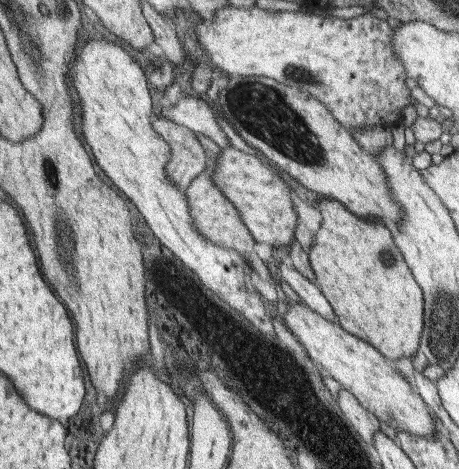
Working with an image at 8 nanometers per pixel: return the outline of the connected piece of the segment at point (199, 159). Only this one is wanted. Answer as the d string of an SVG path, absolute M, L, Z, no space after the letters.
M163 114L155 119L154 128L171 147L167 177L185 191L189 183L201 175L209 164L206 148L199 143L196 132L167 119Z

